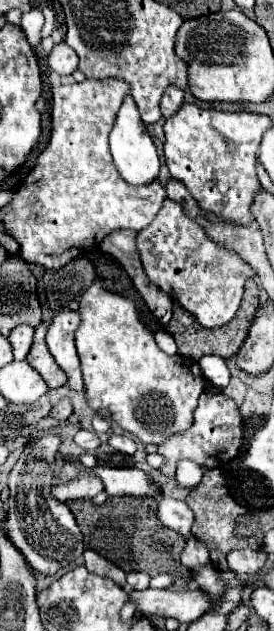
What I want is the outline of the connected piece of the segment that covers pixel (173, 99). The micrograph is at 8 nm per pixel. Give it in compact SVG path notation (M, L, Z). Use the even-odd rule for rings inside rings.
M170 85L162 97L162 115L168 119L170 115L174 115L178 111L178 107L182 105L184 99L184 91L180 87Z

